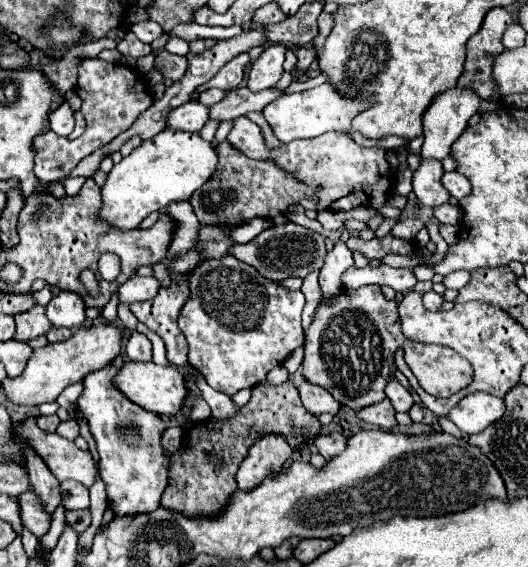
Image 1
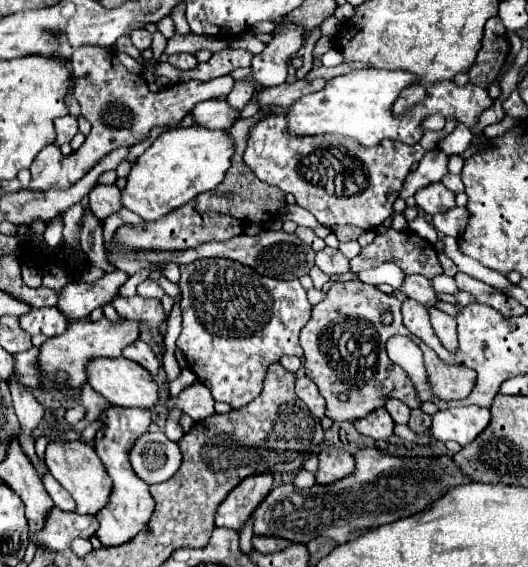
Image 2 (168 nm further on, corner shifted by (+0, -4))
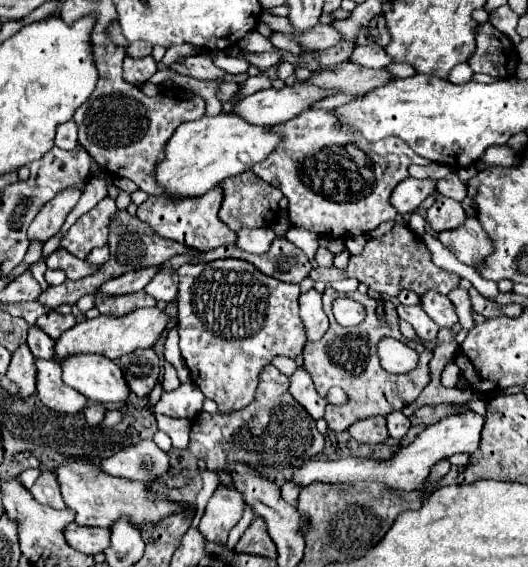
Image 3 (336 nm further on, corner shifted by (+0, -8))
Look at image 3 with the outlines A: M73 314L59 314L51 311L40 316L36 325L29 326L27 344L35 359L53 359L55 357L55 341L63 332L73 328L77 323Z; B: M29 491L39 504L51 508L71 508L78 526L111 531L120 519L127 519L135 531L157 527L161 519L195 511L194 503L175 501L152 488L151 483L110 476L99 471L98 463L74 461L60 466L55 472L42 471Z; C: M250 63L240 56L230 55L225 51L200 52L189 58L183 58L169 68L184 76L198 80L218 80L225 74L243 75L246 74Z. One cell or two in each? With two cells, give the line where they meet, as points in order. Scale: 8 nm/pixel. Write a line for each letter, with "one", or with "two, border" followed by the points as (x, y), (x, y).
A: two, border (34, 325), (37, 325), (55, 340)
B: two, border (55, 472), (63, 502), (67, 506)
C: two, border (211, 52), (211, 60), (227, 73)

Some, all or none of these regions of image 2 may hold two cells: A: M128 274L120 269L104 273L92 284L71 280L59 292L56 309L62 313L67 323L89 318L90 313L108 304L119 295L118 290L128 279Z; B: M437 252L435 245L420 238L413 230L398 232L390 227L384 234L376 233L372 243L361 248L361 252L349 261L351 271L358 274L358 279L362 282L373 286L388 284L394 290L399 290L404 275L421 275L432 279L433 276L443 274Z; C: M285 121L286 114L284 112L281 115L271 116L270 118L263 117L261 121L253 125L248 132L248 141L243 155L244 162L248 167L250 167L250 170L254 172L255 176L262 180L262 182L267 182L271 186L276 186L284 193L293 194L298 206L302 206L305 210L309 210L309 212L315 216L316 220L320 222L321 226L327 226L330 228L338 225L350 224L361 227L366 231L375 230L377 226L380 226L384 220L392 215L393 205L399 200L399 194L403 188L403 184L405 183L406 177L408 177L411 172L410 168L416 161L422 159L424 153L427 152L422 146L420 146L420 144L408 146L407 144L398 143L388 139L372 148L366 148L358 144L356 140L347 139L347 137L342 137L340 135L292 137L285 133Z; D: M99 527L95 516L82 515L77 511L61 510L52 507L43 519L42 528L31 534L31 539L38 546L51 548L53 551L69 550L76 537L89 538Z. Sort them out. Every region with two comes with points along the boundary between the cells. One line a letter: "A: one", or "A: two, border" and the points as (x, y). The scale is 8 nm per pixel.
A: one
B: two, border (357, 273), (360, 270), (374, 267), (384, 261), (392, 261), (404, 274)
C: one
D: one

